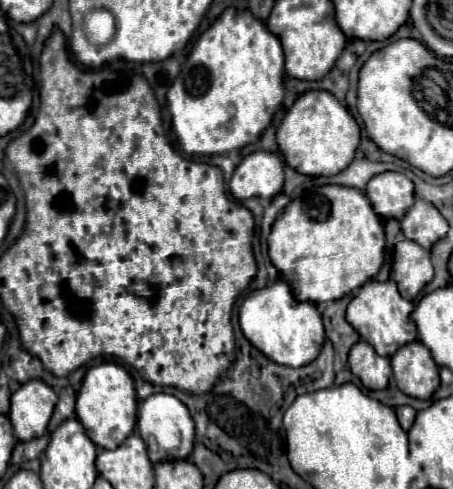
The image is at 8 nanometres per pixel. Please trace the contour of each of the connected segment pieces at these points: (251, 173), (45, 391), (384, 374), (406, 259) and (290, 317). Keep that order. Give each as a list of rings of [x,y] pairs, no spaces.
[[[255,152],[247,156],[237,168],[229,184],[237,200],[259,198],[273,200],[283,190],[283,160],[279,154]]]
[[[41,380],[23,384],[11,396],[9,420],[15,428],[15,436],[21,442],[39,438],[45,434],[51,414],[57,404],[57,394]]]
[[[359,342],[351,348],[349,368],[367,390],[383,390],[391,378],[389,358],[379,356],[367,342]]]
[[[413,240],[397,242],[393,254],[391,280],[397,282],[399,292],[405,300],[415,300],[419,292],[433,280],[429,252],[419,248],[419,244],[415,244]]]
[[[277,280],[261,290],[251,292],[239,306],[239,326],[243,336],[263,352],[271,362],[291,368],[311,364],[325,342],[321,314],[311,302],[297,302],[287,282]]]

